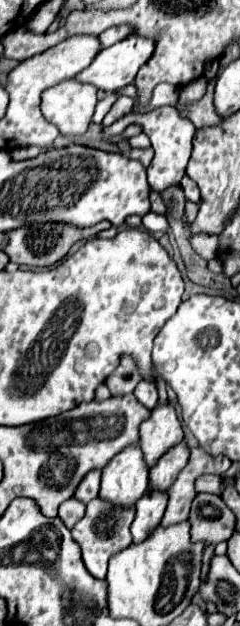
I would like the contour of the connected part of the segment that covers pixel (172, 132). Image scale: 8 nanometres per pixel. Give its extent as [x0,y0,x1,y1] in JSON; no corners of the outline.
[102,106,194,192]

